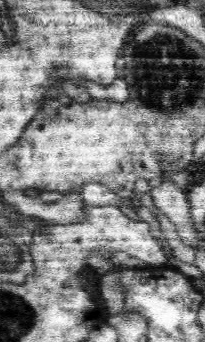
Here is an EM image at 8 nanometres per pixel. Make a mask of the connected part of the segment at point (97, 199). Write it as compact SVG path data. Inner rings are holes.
M88 182L78 189L87 206L116 206L132 220L142 221L141 217L130 207L133 204L132 198L123 199L113 193L108 187L99 182Z

